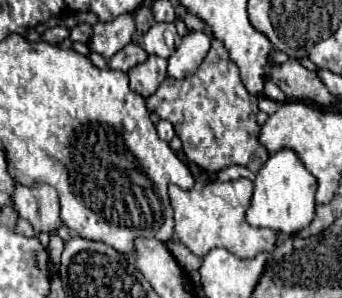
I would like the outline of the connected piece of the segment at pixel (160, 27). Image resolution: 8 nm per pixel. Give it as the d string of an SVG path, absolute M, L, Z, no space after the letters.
M155 24L147 34L141 34L141 36L137 36L137 44L143 48L143 50L147 50L147 54L155 54L155 56L161 56L161 58L169 58L169 48L165 46L165 42L163 42L163 32L167 30L167 28L171 28L169 24Z

